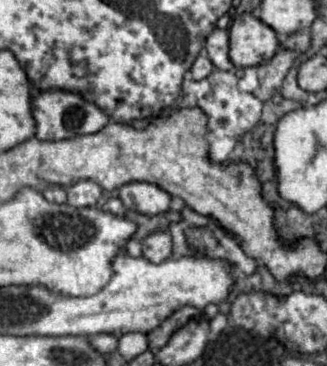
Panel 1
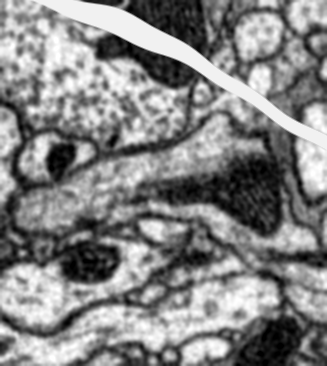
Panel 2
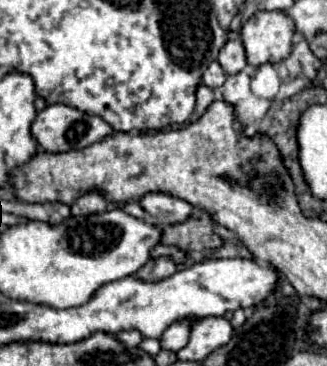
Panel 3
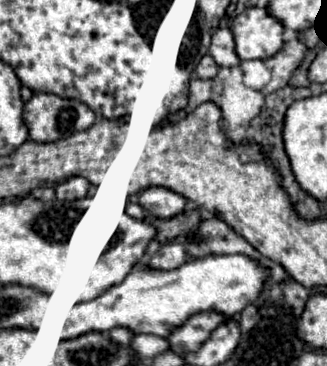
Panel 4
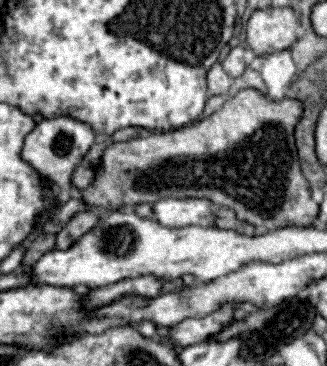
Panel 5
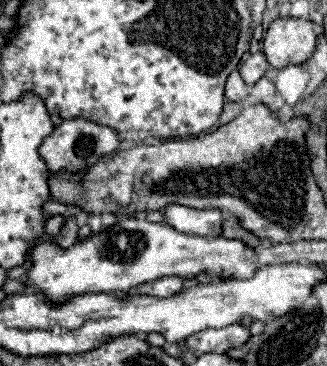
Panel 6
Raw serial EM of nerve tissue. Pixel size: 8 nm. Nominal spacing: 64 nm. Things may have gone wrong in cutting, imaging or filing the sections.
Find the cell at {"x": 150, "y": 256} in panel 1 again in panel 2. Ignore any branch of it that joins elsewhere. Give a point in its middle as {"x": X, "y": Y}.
{"x": 155, "y": 291}

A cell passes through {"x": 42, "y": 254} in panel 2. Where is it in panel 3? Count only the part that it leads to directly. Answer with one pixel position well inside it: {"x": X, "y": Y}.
{"x": 53, "y": 213}

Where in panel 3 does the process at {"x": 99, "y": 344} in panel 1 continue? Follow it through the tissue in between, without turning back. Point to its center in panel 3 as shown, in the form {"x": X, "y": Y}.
{"x": 131, "y": 338}

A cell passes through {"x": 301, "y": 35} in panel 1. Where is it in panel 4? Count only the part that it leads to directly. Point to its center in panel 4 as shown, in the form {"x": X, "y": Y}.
{"x": 311, "y": 38}

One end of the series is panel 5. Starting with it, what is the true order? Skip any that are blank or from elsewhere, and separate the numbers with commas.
5, 6, 2, 3, 4, 1

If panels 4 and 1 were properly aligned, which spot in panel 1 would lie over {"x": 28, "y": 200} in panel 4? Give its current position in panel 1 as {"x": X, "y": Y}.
{"x": 37, "y": 205}

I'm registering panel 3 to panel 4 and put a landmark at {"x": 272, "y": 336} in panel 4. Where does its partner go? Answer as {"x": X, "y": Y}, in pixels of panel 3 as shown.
{"x": 262, "y": 338}

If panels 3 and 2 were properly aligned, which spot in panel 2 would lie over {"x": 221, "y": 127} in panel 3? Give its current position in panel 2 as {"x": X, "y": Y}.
{"x": 210, "y": 141}

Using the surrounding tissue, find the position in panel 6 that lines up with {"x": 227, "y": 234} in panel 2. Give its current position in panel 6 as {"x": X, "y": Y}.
{"x": 251, "y": 227}

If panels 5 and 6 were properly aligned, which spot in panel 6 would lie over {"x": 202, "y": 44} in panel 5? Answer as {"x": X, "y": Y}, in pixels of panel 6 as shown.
{"x": 221, "y": 52}

